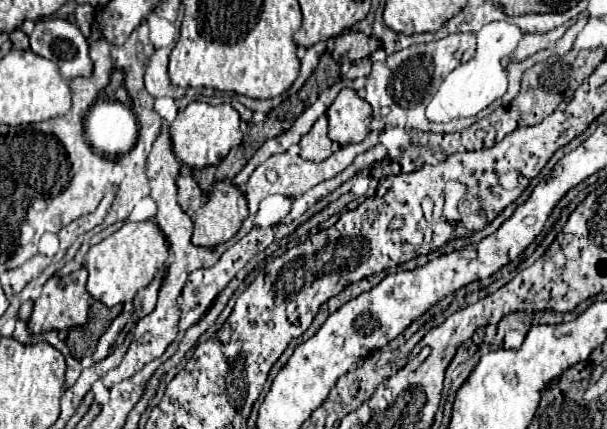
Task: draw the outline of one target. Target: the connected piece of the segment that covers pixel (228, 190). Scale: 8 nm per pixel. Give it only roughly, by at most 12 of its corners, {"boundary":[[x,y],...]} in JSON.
{"boundary":[[177,178],[179,206],[193,220],[195,246],[231,240],[249,216],[229,180],[199,202],[199,186]]}

